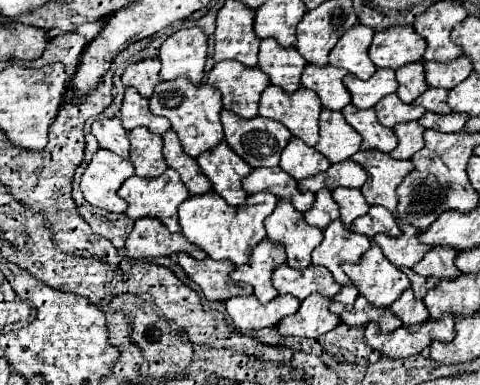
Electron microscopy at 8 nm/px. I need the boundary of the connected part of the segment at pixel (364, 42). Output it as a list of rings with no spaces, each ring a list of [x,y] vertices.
[[[355,25],[351,31],[345,31],[345,35],[329,53],[329,65],[347,69],[357,79],[369,79],[377,69],[367,55],[373,33],[375,31],[365,25]]]

